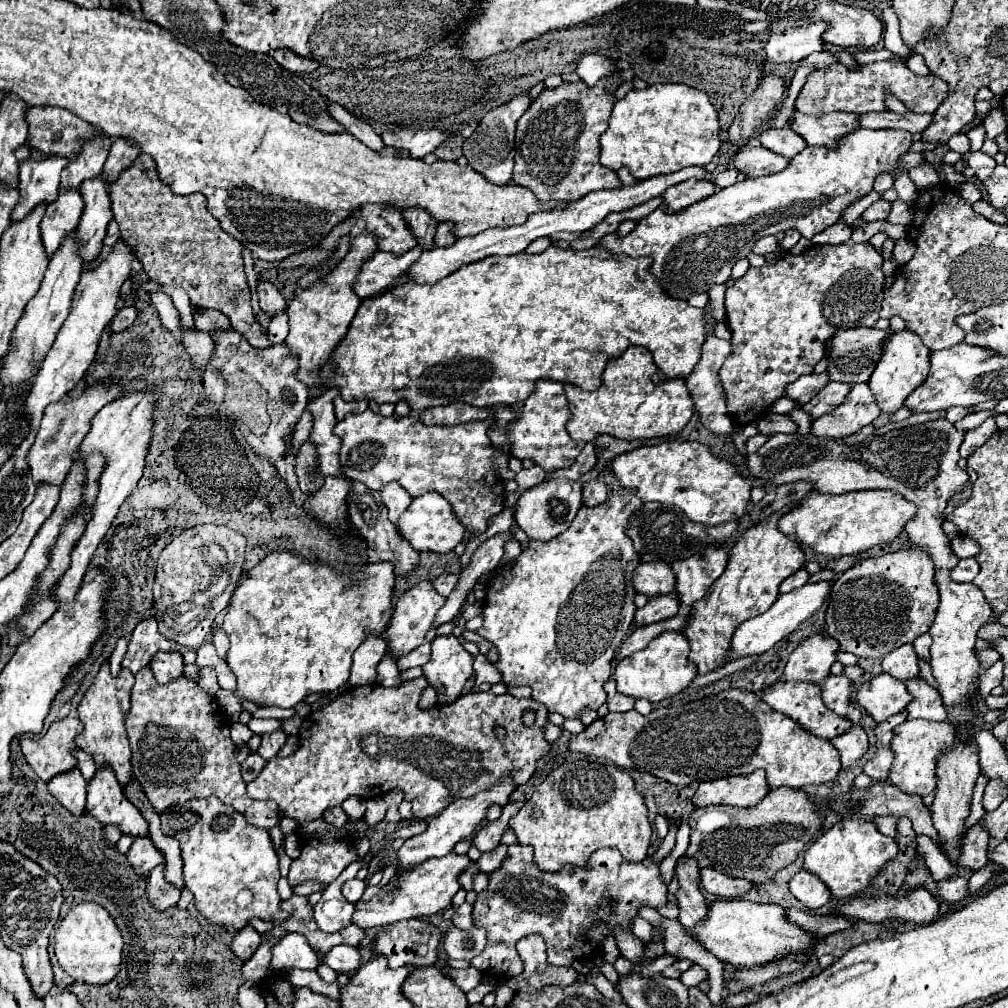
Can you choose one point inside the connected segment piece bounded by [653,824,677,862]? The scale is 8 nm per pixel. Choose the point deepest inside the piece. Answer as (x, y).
(668, 844)

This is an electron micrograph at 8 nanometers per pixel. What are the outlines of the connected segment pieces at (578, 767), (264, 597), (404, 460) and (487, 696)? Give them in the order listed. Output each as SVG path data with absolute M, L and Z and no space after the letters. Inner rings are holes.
M577 760L555 768L525 802L525 806L509 820L511 830L517 834L519 844L533 846L535 862L543 872L557 872L567 864L585 866L591 852L599 848L617 848L629 862L639 862L647 856L651 824L647 820L647 806L635 788L635 780L613 764Z
M273 552L263 558L247 578L235 588L229 612L223 620L223 630L231 640L231 648L227 652L225 662L229 664L231 672L237 676L235 690L219 690L215 700L223 714L237 722L243 700L251 700L263 706L279 706L279 708L293 708L303 702L313 692L333 692L337 690L347 678L351 668L351 656L357 646L365 640L365 636L381 634L389 616L391 616L391 590L393 590L393 566L391 562L375 562L369 564L365 572L355 574L337 574L327 566L319 566L307 562L303 558L295 558L289 552ZM351 578L363 578L363 594L361 588L351 584Z
M371 410L349 414L335 426L335 434L343 442L341 470L343 476L355 478L371 490L381 490L387 482L399 482L411 498L425 492L439 492L451 502L457 518L471 532L471 538L475 538L487 530L487 520L505 508L505 488L497 472L509 466L511 456L489 442L493 424L495 420L487 418L481 422L467 422L463 428L459 424L445 428L427 426L419 422L417 416L385 418Z
M423 676L405 680L395 688L385 688L381 684L349 688L319 714L315 714L313 720L303 722L299 750L287 758L269 760L265 770L247 784L249 796L275 800L285 816L293 818L295 822L307 822L319 818L325 808L341 806L341 802L349 796L361 796L367 800L381 796L391 788L401 788L405 792L405 800L413 804L415 818L433 818L455 798L471 798L499 784L505 776L513 778L517 786L525 784L533 776L537 762L551 752L553 744L543 734L543 728L549 722L549 712L541 702L535 702L533 698L521 700L511 694L495 696L493 692L475 692L459 696L453 704L447 706L419 710L417 702L423 690ZM525 708L537 712L537 722L531 728L523 726L521 722ZM493 726L503 726L507 730L503 744L495 738Z

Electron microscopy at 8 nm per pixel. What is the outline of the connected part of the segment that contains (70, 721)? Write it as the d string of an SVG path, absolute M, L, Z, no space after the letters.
M69 714L61 720L55 720L49 734L45 734L41 740L21 738L21 752L37 776L47 782L55 774L75 768L77 758L71 754L75 748L73 738L81 734L81 730L83 722L77 716Z

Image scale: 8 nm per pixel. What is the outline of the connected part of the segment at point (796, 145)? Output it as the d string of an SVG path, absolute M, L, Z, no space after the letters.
M771 128L771 130L765 130L763 134L759 134L759 142L769 148L769 150L775 150L777 154L785 156L785 158L793 158L795 154L799 154L807 142L795 134L791 128Z

